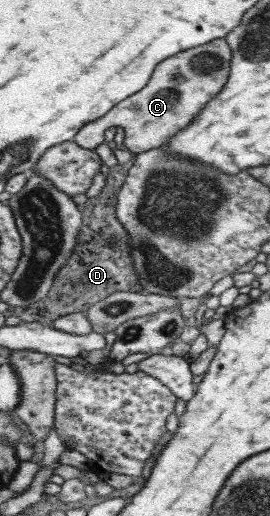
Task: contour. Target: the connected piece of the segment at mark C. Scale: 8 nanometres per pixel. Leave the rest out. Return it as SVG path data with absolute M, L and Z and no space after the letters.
M224 39L188 49L161 62L149 82L136 94L125 98L105 116L88 122L72 138L79 146L95 150L104 140L104 132L111 127L122 127L124 145L135 156L151 149L163 147L172 136L190 125L205 109L215 94L219 94L229 78L232 52Z

